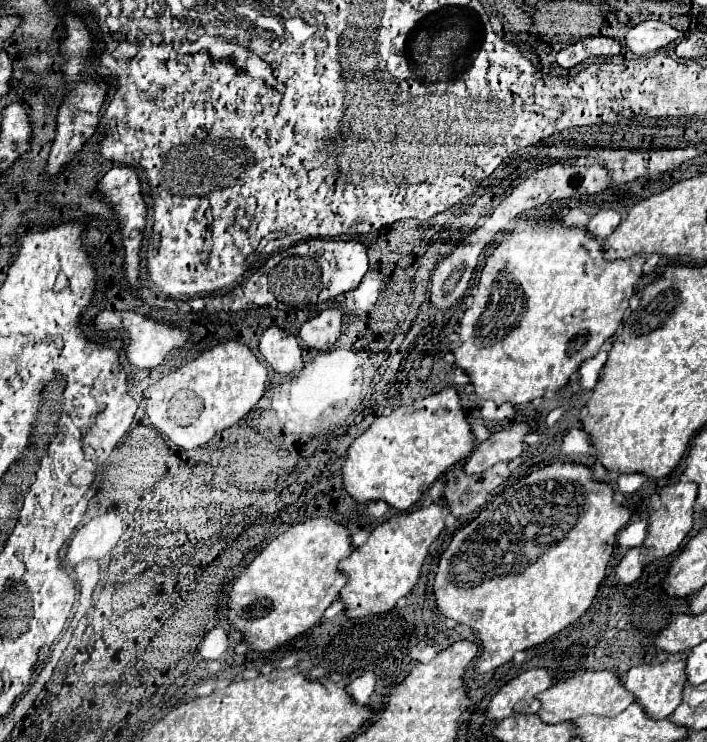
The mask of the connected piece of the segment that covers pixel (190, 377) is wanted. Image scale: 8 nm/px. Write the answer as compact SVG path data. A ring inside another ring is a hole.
M228 341L204 351L198 359L150 385L144 391L146 413L148 419L152 419L150 423L156 423L152 427L158 427L176 445L184 449L196 449L206 445L216 433L238 423L260 401L264 395L264 385L266 367L246 345ZM172 421L176 423L172 425Z

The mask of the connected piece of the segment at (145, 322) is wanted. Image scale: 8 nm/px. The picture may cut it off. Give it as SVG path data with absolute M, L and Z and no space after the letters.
M102 311L100 315L94 317L94 329L100 331L100 333L104 333L104 331L124 331L124 333L128 333L126 357L134 367L140 367L140 369L160 365L172 349L182 347L188 339L188 331L170 327L166 323L160 323L160 321L152 321L152 319L148 319L144 315L138 315L138 313L132 313L132 311Z

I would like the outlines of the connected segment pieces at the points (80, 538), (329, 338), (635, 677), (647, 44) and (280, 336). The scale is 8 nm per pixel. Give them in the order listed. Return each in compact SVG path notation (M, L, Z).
M104 513L82 525L66 551L66 563L76 567L86 559L100 561L118 541L122 533L122 519L114 513Z
M324 309L314 319L300 327L300 339L318 351L328 351L336 343L342 327L342 313L338 309Z
M686 659L666 665L636 665L626 673L624 687L636 695L636 701L654 719L668 717L682 701L686 675Z
M652 19L630 27L624 37L626 47L636 55L648 55L652 51L658 51L670 45L676 39L678 39L678 31L674 27L662 21L652 21Z
M276 325L268 327L262 333L260 353L270 363L270 367L278 373L300 373L304 369L298 339Z

